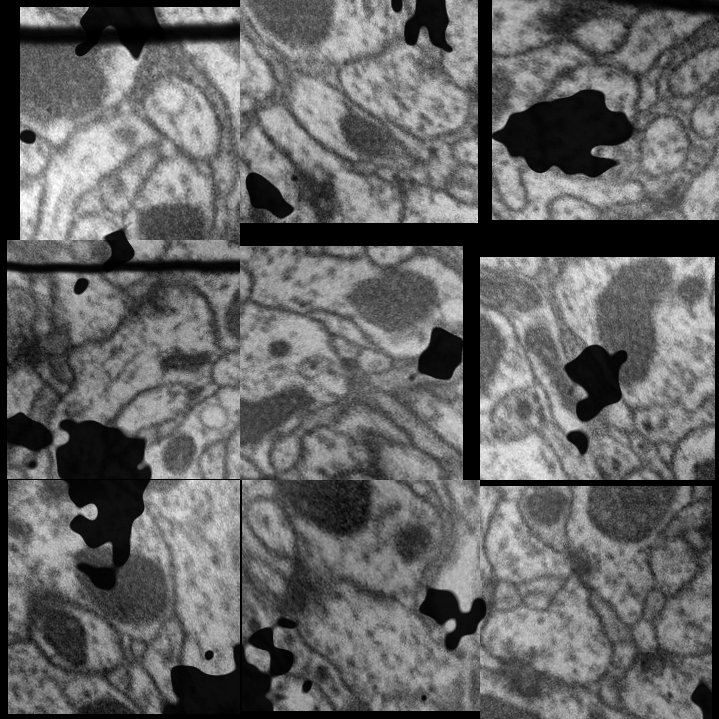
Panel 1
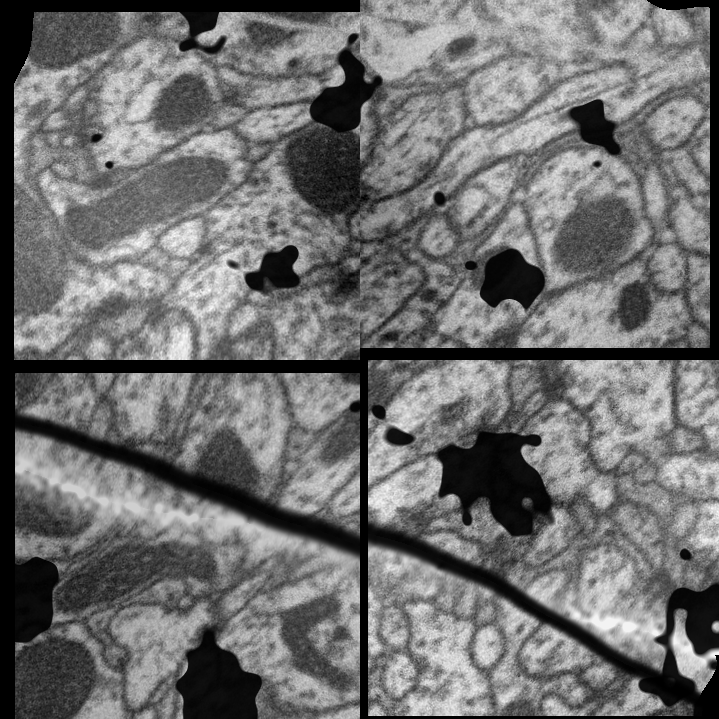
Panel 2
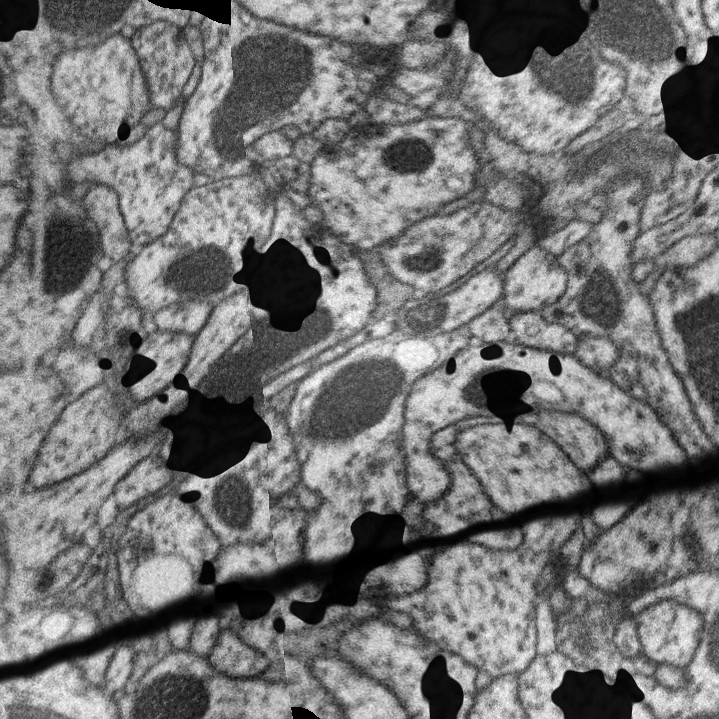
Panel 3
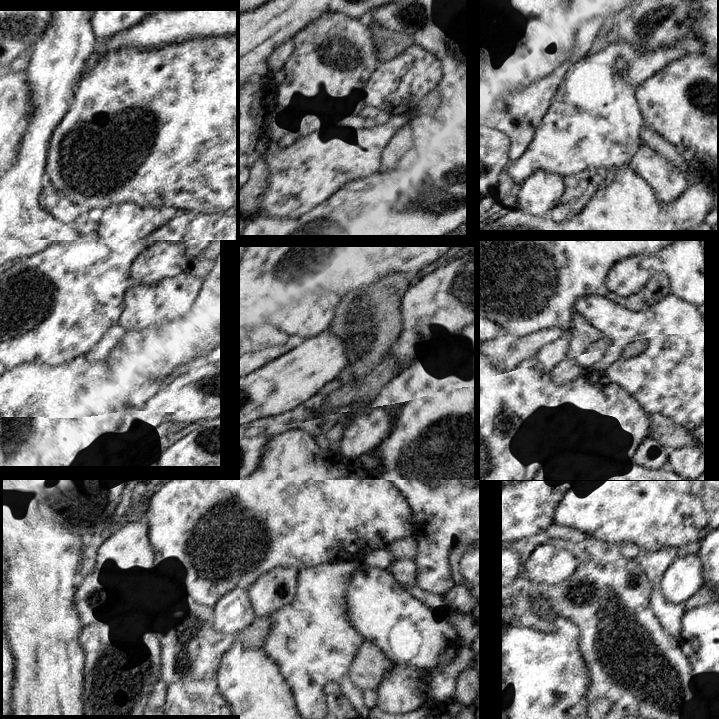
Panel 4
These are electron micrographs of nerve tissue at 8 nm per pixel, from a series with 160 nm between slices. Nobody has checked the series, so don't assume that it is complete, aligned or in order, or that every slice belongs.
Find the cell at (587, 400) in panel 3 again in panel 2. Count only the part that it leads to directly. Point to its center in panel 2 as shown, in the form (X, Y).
(425, 489)

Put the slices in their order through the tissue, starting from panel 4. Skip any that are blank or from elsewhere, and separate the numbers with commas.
4, 1, 2, 3

